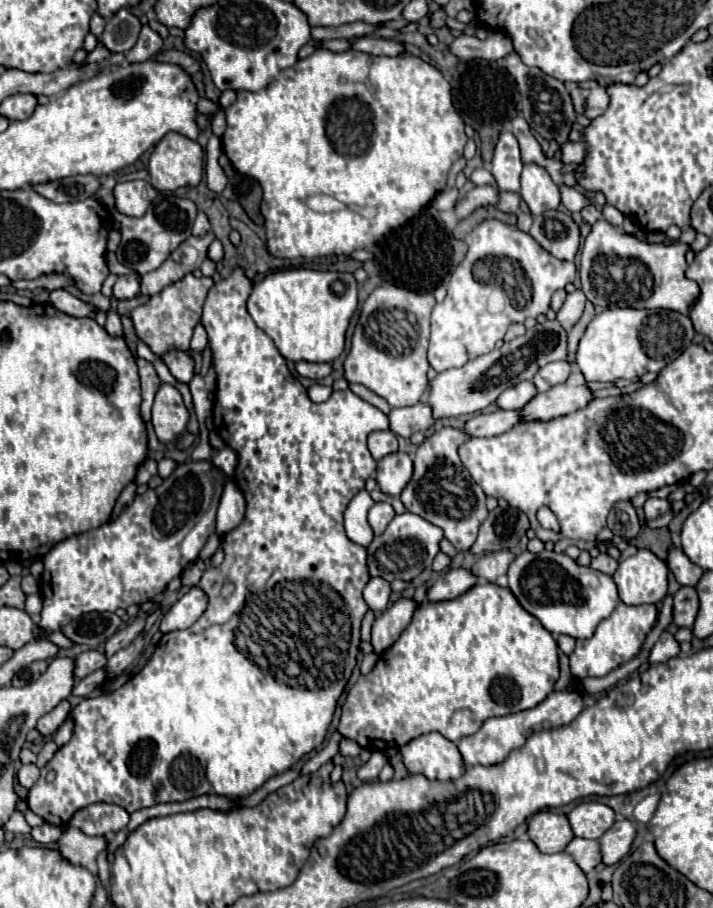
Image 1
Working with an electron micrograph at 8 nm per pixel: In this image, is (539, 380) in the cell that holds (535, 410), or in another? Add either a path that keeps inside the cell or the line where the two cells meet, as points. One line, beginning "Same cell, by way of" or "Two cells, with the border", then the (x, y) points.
Two cells, with the border (537, 392), (544, 393), (544, 391), (549, 391), (552, 387), (566, 383), (573, 371), (574, 363)

